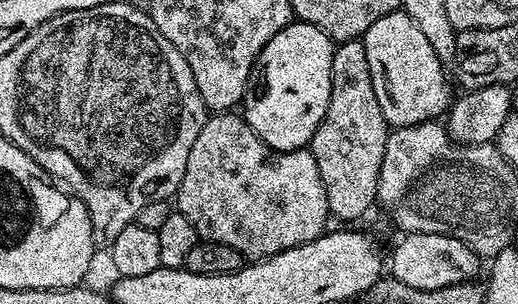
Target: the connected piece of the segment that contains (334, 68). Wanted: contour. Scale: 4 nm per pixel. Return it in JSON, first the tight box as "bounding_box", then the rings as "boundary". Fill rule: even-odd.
{"bounding_box":[311,39,390,220],"boundary":[[[364,39],[340,41],[334,47],[331,62],[331,98],[323,114],[323,122],[315,130],[311,141],[311,151],[319,166],[319,178],[323,178],[323,190],[327,194],[329,215],[336,220],[357,220],[369,207],[374,207],[379,186],[379,170],[383,166],[383,154],[390,124],[379,110],[379,98],[375,98],[375,86],[371,86],[371,70],[367,66],[367,50]]]}

